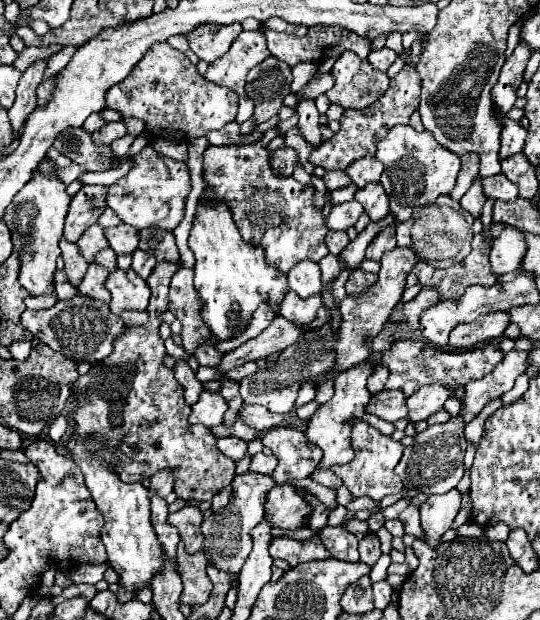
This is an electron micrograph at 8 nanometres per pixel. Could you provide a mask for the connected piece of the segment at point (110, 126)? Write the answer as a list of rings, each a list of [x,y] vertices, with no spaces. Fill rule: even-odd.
[[[116,121],[116,123],[106,123],[98,131],[94,131],[94,139],[98,139],[98,143],[112,143],[114,139],[120,139],[126,133],[128,131],[124,121]]]

